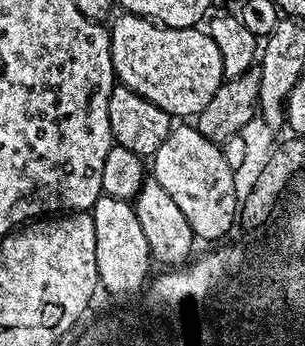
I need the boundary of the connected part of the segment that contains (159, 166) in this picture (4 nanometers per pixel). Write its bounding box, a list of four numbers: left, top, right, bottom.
[153,123,237,243]

